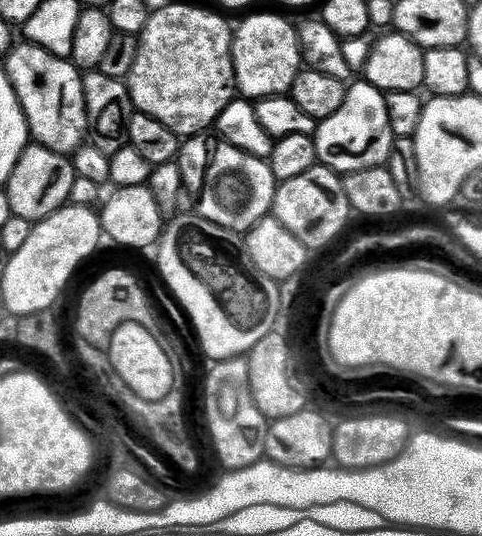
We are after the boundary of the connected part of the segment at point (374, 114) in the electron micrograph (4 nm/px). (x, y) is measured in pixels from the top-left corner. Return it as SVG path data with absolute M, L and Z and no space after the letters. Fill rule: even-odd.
M365 79L356 81L347 88L340 111L321 121L313 136L319 162L339 175L385 166L396 143L392 123L388 123L386 94Z

